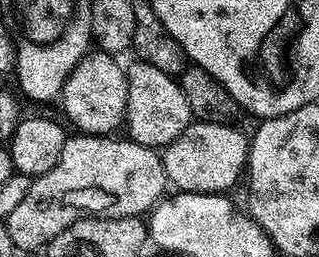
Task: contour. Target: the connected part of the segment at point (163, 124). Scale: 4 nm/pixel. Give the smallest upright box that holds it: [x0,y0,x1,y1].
[125,59,193,147]

